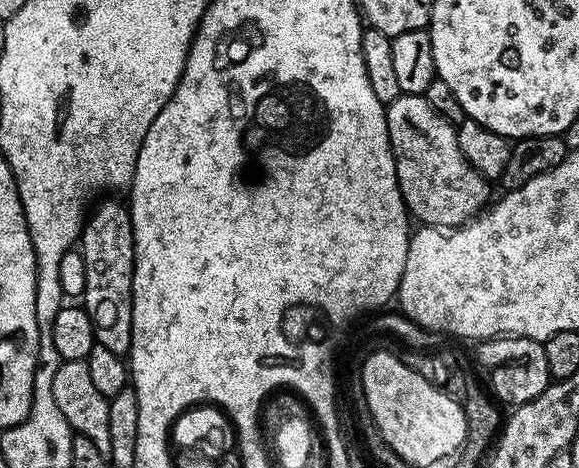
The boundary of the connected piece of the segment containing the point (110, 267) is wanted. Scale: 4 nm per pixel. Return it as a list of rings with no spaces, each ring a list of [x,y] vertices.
[[[105,197],[97,208],[88,212],[85,226],[81,228],[79,251],[85,262],[85,312],[91,317],[93,338],[103,349],[125,357],[131,345],[131,317],[133,316],[133,222],[129,208],[120,198]]]

